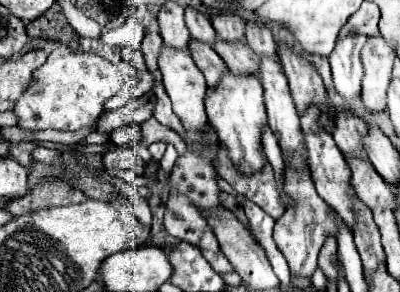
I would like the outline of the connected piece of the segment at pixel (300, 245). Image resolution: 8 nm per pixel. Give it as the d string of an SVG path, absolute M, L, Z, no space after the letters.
M284 156L282 174L284 174L282 188L284 188L286 196L290 198L290 204L288 204L286 212L276 220L274 240L276 240L276 246L280 248L280 252L284 254L284 258L288 260L290 270L296 276L312 276L318 266L314 262L318 260L318 252L324 244L324 238L326 236L336 237L338 220L332 214L333 209L318 196L306 164L302 164L302 160L298 160L298 156Z

